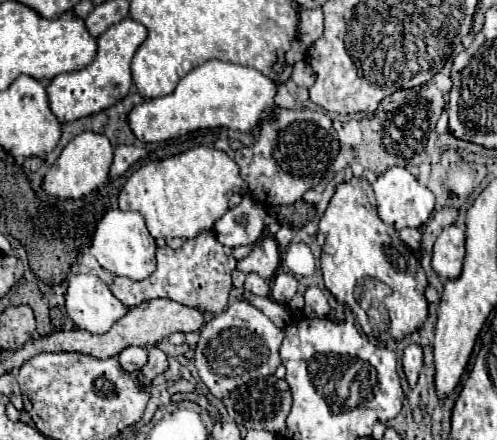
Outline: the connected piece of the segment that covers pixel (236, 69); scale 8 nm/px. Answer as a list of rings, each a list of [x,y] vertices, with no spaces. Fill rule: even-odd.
[[[209,60],[181,78],[171,94],[133,106],[127,120],[135,138],[143,142],[165,142],[191,130],[217,126],[249,132],[273,108],[275,92],[275,82],[263,76],[259,70],[221,60]]]

